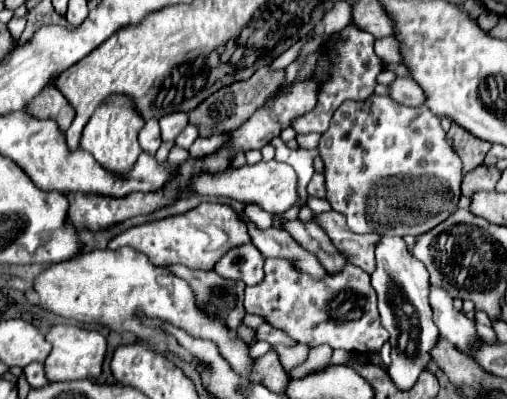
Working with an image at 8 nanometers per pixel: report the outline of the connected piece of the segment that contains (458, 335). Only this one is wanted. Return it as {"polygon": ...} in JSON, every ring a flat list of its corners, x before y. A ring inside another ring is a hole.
{"polygon":[[438,287,430,289,430,303,434,311,434,323,440,329,440,335,448,339,460,353,476,359,474,355,478,351,478,345,482,343,476,331,476,321,468,319,462,311,456,311,452,307,452,299,444,291,438,291]]}

